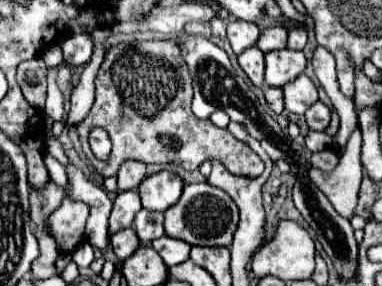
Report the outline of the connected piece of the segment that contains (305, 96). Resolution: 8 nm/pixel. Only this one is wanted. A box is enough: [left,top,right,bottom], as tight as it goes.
[283,74,317,114]

